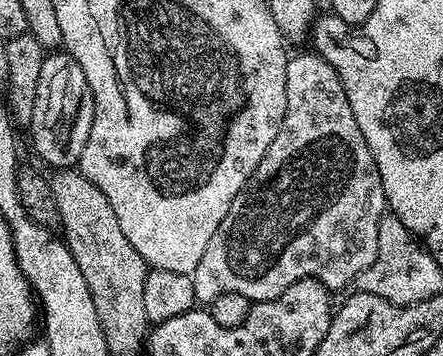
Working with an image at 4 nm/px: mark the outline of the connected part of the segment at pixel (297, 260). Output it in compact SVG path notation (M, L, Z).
M294 53L290 57L287 64L287 112L283 116L283 124L279 128L275 140L271 140L271 148L267 148L263 160L259 160L255 172L249 177L249 183L231 204L229 214L219 224L215 236L211 236L211 244L207 244L207 252L203 252L203 260L199 260L199 264L193 270L191 285L193 297L198 303L211 303L215 300L215 296L219 296L223 292L239 292L243 296L247 296L250 303L275 300L287 288L291 288L291 284L304 278L317 278L329 291L337 292L344 286L348 287L353 278L359 276L359 272L363 272L367 268L371 268L371 264L375 264L375 256L379 252L379 220L387 213L379 168L375 164L375 156L371 152L363 132L359 132L355 112L351 112L351 104L347 100L347 92L343 92L343 84L339 80L337 70L331 68L331 64L327 64L327 60L323 60L320 54L308 53L297 55Z

